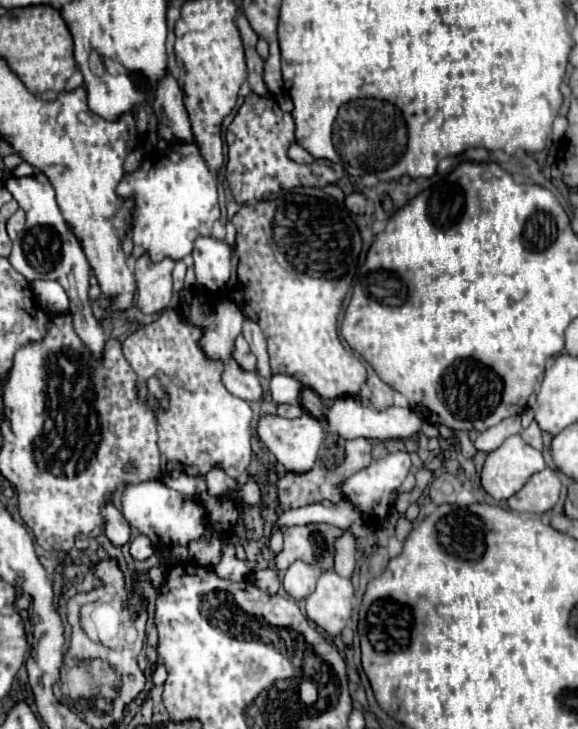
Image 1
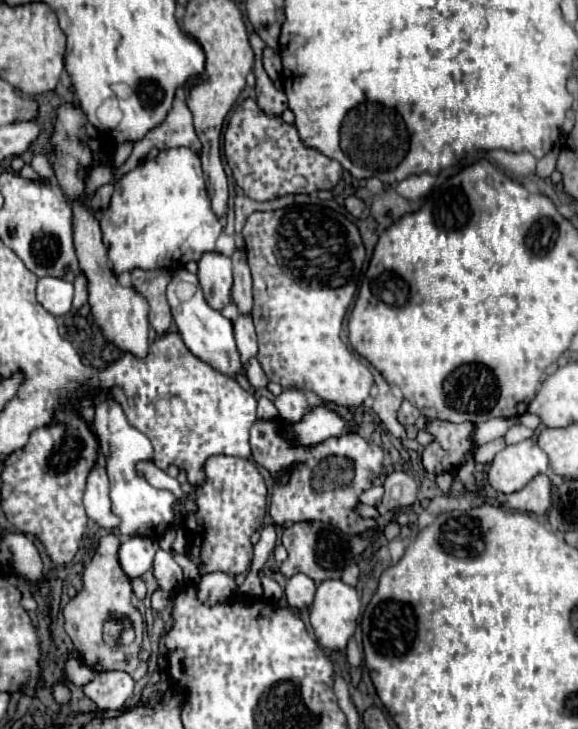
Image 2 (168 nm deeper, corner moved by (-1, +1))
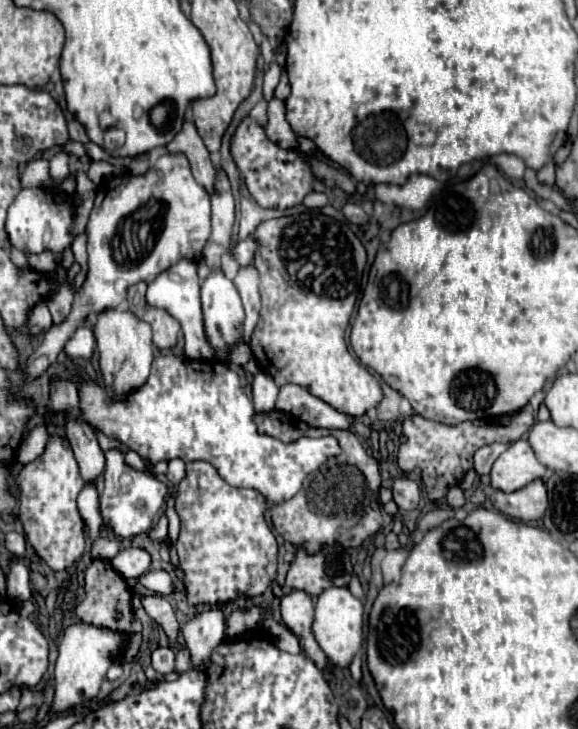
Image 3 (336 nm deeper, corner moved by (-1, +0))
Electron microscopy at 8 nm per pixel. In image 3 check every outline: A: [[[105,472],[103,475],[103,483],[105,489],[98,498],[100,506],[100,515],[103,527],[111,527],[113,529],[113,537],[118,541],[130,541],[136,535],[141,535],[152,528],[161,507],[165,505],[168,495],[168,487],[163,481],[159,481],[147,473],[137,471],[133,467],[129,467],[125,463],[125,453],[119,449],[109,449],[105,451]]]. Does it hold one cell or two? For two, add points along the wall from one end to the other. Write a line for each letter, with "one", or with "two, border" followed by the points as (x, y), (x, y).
A: one

